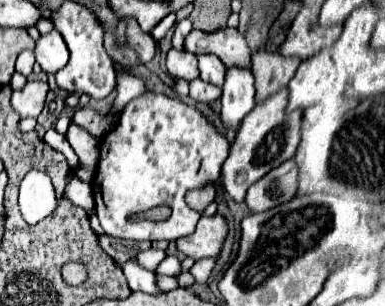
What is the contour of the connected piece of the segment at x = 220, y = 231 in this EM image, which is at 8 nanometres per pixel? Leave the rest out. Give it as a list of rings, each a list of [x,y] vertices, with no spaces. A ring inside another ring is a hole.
[[[215,213],[213,217],[203,215],[197,223],[195,233],[181,237],[175,243],[177,243],[177,249],[187,257],[193,257],[193,259],[217,257],[225,235],[227,235],[227,223],[219,213]]]

